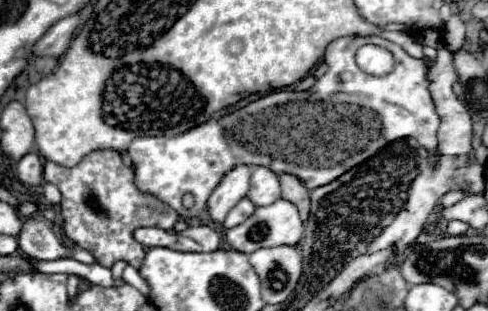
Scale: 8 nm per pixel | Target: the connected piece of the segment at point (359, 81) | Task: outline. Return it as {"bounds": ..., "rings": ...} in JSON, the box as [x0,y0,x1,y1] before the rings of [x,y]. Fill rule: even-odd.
{"bounds":[128,37,438,221],"rings":[[[340,37],[328,45],[324,59],[328,61],[330,67],[308,91],[284,91],[284,89],[272,91],[220,119],[208,119],[206,123],[196,125],[188,129],[186,133],[180,133],[174,137],[136,137],[130,143],[128,153],[132,157],[132,163],[136,165],[138,191],[154,195],[162,203],[170,205],[180,215],[180,219],[190,221],[204,211],[206,201],[216,189],[216,185],[236,165],[262,165],[262,167],[270,167],[270,171],[274,171],[276,175],[290,173],[290,175],[296,175],[306,189],[314,189],[338,179],[338,175],[370,159],[370,155],[386,147],[386,143],[392,143],[394,139],[400,139],[400,137],[414,137],[430,153],[434,151],[434,147],[438,145],[436,141],[438,115],[434,111],[434,103],[428,91],[426,59],[414,59],[400,45],[390,43],[382,37]],[[368,43],[380,45],[394,55],[396,69],[392,73],[384,77],[374,77],[364,73],[356,65],[354,61],[356,49]],[[184,193],[194,195],[192,209],[182,207]]]}

